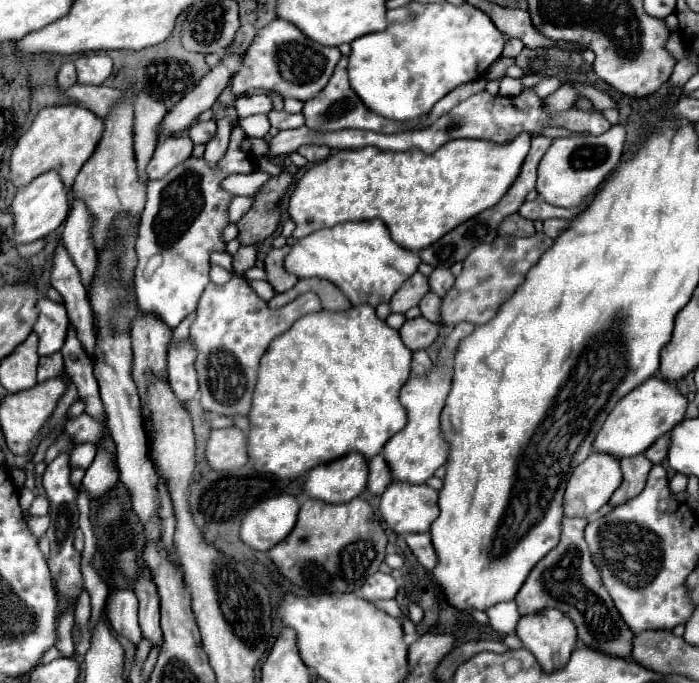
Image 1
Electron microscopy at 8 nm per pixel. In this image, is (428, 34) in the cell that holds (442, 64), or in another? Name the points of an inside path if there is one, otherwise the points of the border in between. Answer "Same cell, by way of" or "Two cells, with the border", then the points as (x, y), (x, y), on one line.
Same cell, by way of (435, 49)

